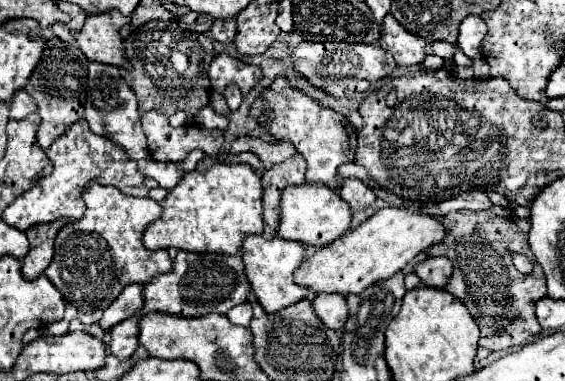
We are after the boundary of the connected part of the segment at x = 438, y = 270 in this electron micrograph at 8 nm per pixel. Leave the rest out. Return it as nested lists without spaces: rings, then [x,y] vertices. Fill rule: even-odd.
[[[427,257],[415,267],[415,273],[421,277],[421,283],[431,287],[445,287],[453,275],[453,265],[447,257]]]

